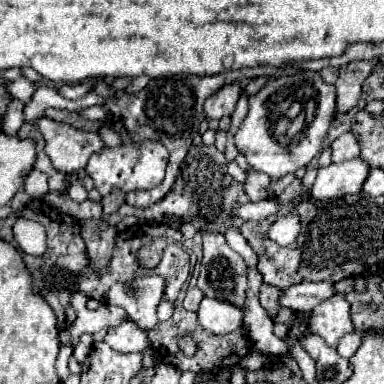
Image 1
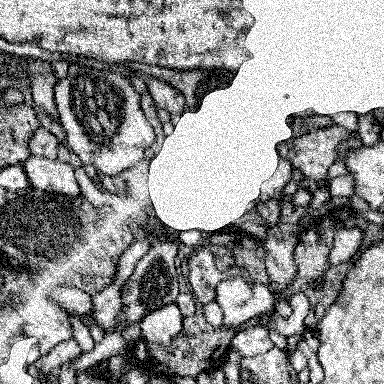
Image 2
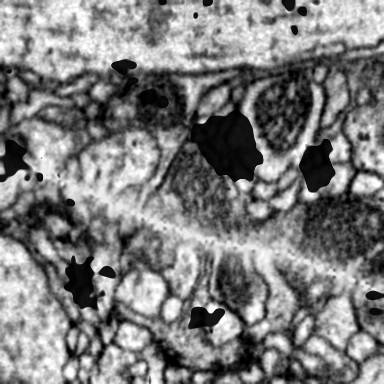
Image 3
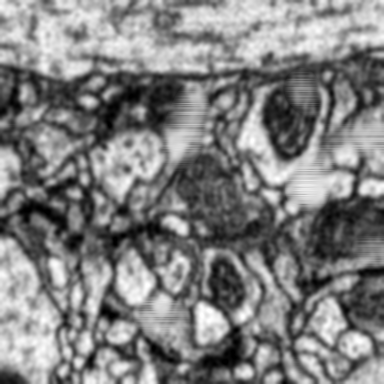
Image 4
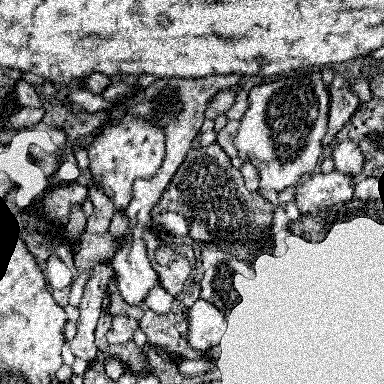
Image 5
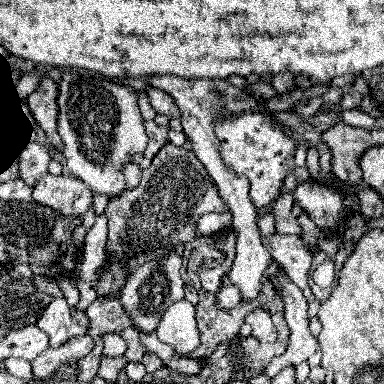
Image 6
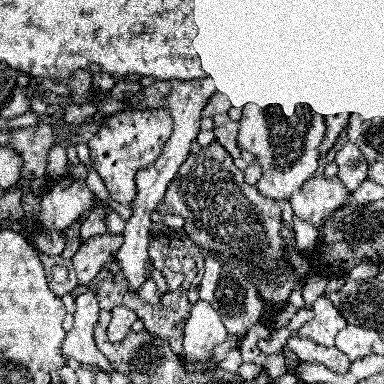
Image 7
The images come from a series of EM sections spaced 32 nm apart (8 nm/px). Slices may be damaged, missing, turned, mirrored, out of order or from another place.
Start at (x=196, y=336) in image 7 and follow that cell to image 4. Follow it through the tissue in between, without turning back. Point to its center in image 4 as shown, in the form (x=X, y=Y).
(x=211, y=326)

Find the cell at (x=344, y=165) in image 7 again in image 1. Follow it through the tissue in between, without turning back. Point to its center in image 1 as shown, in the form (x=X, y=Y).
(x=346, y=148)

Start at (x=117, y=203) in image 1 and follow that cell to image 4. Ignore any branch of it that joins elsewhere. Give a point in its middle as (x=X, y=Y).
(x=104, y=209)

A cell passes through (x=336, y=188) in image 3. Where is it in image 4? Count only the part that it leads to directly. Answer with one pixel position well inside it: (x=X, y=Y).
(x=338, y=185)

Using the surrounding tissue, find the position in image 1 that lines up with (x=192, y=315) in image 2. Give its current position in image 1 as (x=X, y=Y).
(x=186, y=309)

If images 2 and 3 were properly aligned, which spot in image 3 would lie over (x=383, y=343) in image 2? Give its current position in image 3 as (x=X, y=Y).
(x=3, y=339)

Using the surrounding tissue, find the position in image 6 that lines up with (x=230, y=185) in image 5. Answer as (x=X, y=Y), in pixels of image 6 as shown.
(x=153, y=185)

